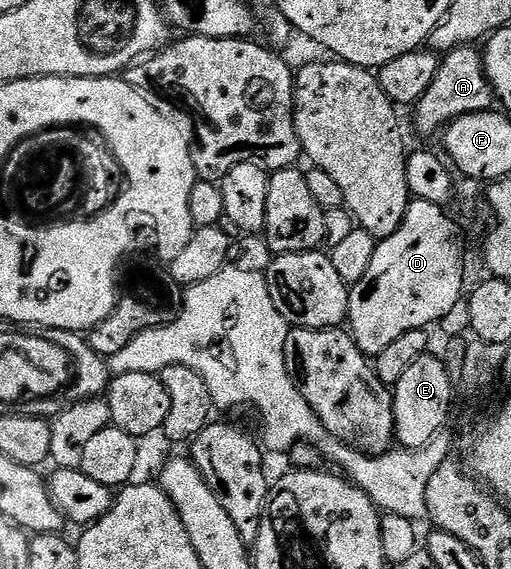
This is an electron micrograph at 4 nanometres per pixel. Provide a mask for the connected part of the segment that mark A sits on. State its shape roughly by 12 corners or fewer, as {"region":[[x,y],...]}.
{"region":[[479,48],[440,57],[434,83],[414,106],[416,129],[493,108]]}

